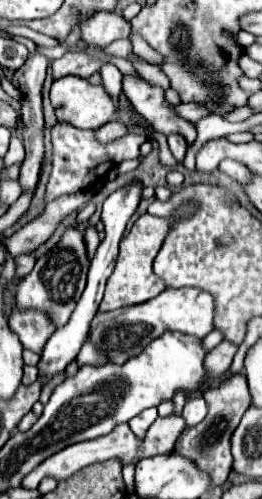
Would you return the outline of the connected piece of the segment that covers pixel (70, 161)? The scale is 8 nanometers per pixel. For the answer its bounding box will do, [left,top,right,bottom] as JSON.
[47,124,147,202]

